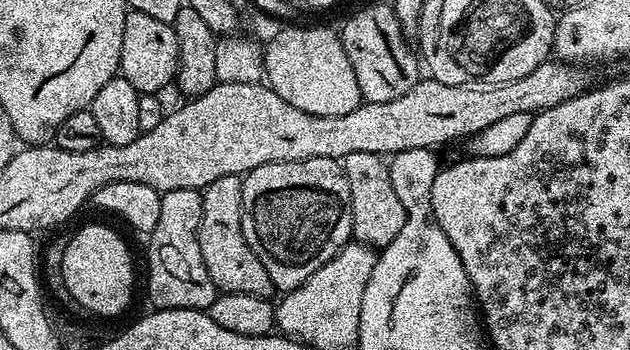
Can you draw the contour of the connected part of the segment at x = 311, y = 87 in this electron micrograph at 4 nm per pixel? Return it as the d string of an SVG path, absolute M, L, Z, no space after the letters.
M296 25L276 33L263 46L264 76L268 88L274 90L290 107L306 111L310 115L347 115L362 104L362 98L355 79L354 68L343 49L341 34L336 29L323 29L320 25Z

